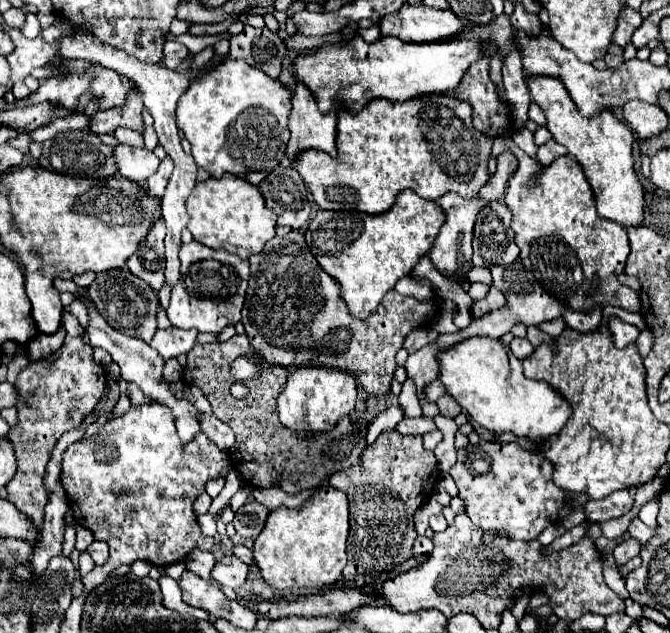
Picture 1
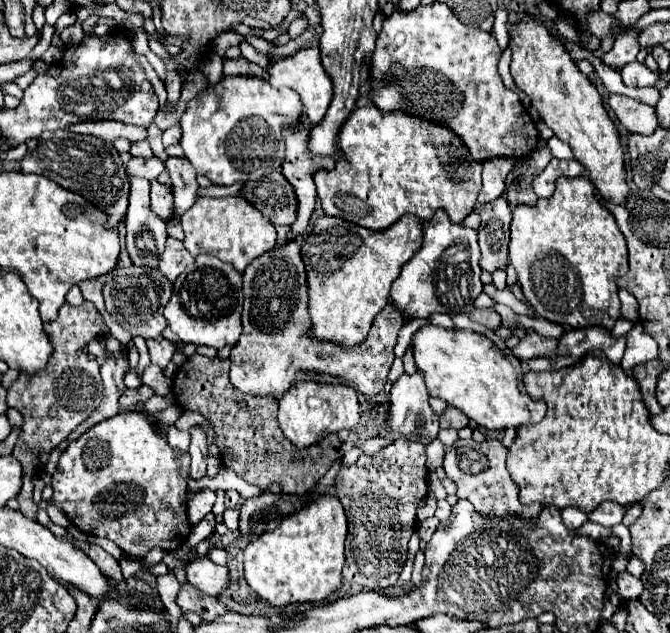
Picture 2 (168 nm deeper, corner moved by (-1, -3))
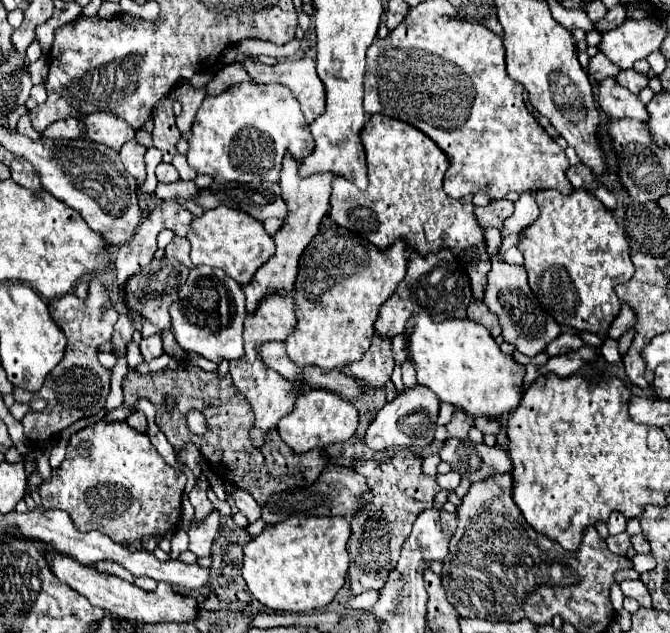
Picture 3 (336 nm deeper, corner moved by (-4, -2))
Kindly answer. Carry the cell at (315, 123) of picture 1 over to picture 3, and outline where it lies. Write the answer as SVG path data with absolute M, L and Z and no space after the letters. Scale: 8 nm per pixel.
M284 157L284 167L280 171L280 189L282 189L282 199L288 205L288 215L280 227L280 231L274 235L276 243L276 253L256 271L256 277L252 285L244 285L242 291L246 295L246 311L256 313L258 305L268 297L268 295L280 295L286 297L294 289L294 279L298 273L298 259L302 251L308 247L308 243L314 239L314 235L320 229L322 217L330 209L330 193L332 193L332 177L324 173L324 177L308 177L300 179L298 175L298 163L292 161L292 157Z

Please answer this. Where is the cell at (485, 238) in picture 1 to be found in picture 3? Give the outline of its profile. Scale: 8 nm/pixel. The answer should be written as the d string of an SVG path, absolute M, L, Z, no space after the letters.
M500 199L484 207L476 207L476 219L484 229L490 229L490 227L502 229L504 219L510 217L512 211L514 211L514 203L510 203L508 199Z

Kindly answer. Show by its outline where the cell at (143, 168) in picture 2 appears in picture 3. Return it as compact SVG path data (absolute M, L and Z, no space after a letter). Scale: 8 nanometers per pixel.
M160 163L156 167L156 177L158 177L158 181L164 181L164 183L176 183L176 181L180 181L176 169L170 163Z

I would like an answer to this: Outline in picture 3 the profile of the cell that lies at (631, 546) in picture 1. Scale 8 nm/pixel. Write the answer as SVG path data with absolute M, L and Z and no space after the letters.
M636 579L636 581L622 581L622 583L620 583L620 589L622 589L624 595L634 597L636 601L640 601L642 607L652 607L652 603L650 603L650 593L648 593L646 585L644 585L640 579Z

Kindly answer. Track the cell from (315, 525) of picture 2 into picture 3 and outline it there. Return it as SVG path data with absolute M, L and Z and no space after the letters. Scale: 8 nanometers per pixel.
M288 517L282 523L266 525L264 531L244 547L242 577L250 593L268 609L284 613L310 613L324 609L344 585L348 573L348 551L346 541L350 537L350 523L346 517Z

